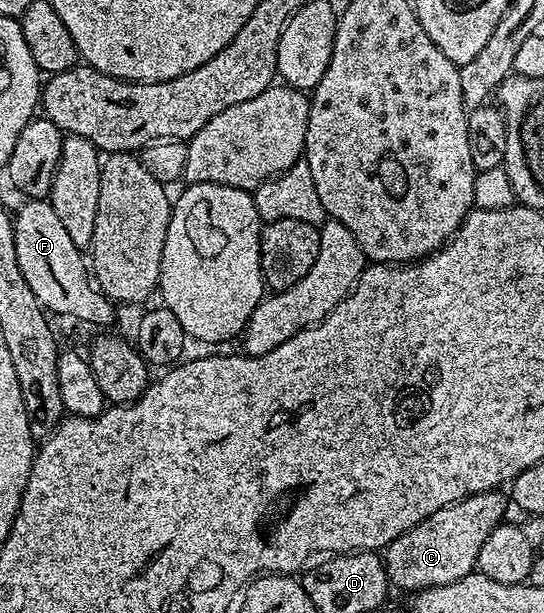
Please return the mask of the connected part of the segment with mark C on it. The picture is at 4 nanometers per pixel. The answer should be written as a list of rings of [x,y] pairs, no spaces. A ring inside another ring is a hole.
[[[501,490],[476,493],[444,509],[436,509],[432,517],[408,529],[384,549],[386,575],[391,584],[402,591],[417,593],[440,585],[452,585],[460,577],[477,568],[480,549],[484,541],[507,518],[508,499]]]

